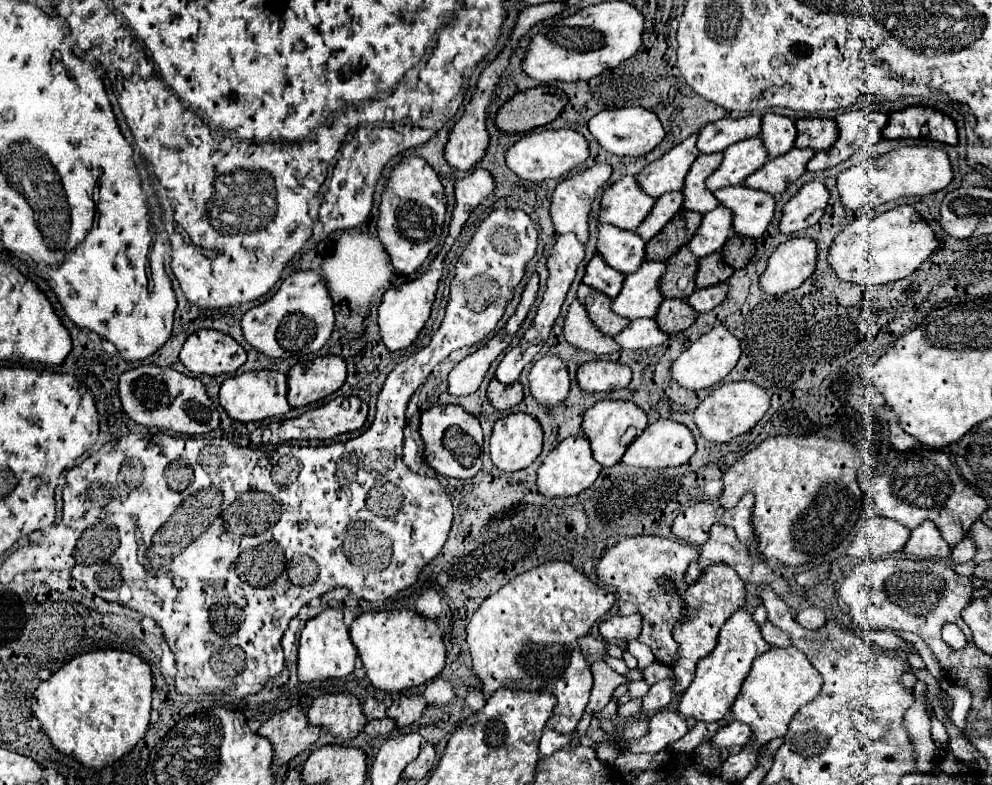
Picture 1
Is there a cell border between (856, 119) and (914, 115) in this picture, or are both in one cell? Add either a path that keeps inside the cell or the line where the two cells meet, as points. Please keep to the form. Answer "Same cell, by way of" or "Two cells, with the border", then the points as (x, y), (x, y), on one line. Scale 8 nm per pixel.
Two cells, with the border (881, 136), (881, 130), (885, 128), (888, 122), (888, 115)

